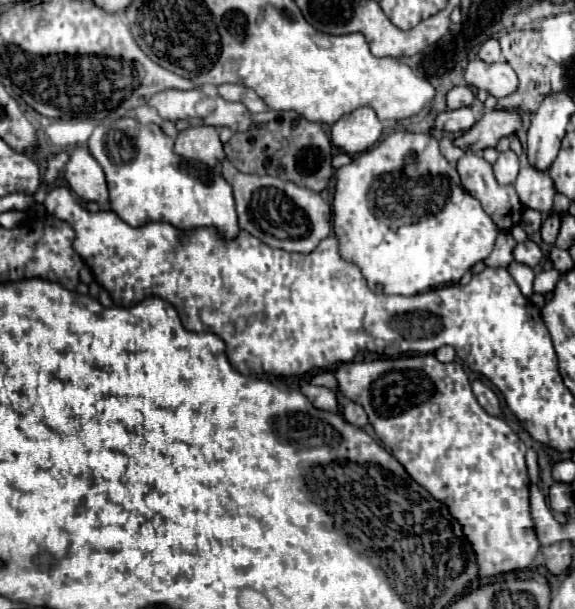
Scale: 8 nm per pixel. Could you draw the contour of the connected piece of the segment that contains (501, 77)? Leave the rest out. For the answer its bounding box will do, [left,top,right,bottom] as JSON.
[465,58,519,100]

